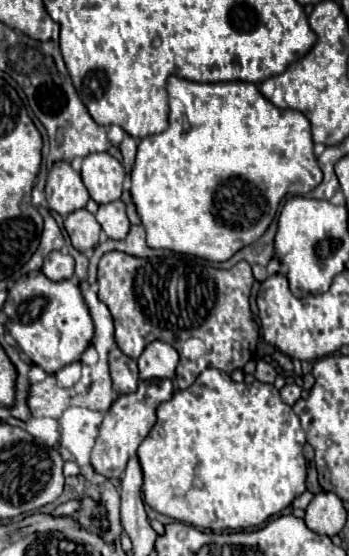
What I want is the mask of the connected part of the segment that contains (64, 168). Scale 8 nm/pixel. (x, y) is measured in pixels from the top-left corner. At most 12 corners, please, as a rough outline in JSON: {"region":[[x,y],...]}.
{"region":[[55,163],[47,205],[61,217],[83,209],[89,193],[73,167]]}

